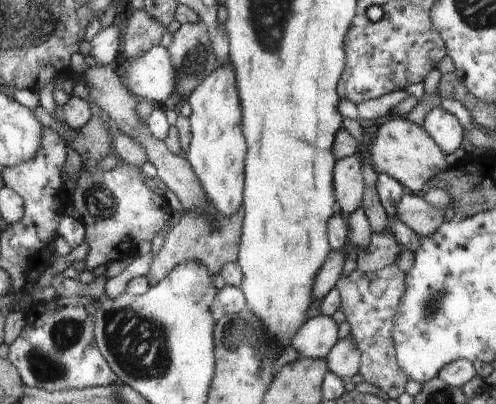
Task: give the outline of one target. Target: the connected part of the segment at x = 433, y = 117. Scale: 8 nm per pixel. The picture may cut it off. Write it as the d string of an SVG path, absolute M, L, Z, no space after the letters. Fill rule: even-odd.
M435 107L425 116L422 126L445 155L455 152L463 144L464 130L457 117L442 107Z

